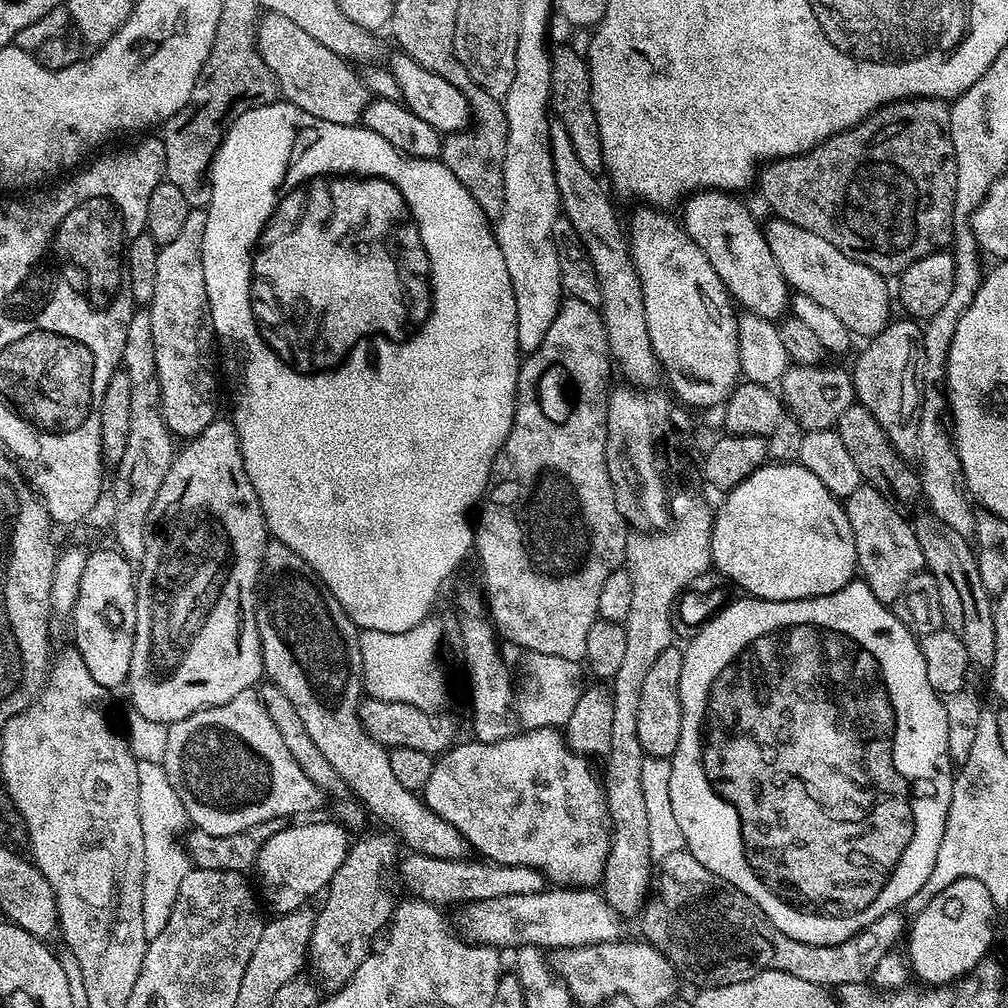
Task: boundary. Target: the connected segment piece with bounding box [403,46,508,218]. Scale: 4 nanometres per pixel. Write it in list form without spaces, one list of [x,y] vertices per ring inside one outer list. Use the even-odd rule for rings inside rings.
[[[454,46],[451,48],[408,48],[403,51],[414,62],[418,62],[426,70],[446,78],[468,99],[468,104],[472,107],[472,121],[469,127],[462,132],[454,132],[443,137],[440,145],[439,161],[445,164],[466,186],[470,192],[470,198],[478,202],[478,206],[484,212],[485,216],[495,218],[502,214],[504,205],[504,159],[506,158],[506,114],[504,105],[495,96],[491,96],[486,90],[482,90],[466,74],[466,70],[458,62],[454,54]]]

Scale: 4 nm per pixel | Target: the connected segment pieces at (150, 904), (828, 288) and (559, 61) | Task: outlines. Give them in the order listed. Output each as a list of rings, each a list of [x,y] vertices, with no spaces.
[[[141,814],[140,821],[144,843],[142,926],[144,933],[151,938],[162,934],[162,926],[166,926],[166,918],[170,918],[178,886],[182,886],[182,878],[190,871],[188,853],[182,847],[181,841],[180,844],[176,841],[176,835],[185,831],[184,825],[189,823],[189,818],[187,814]]]
[[[773,218],[763,229],[766,246],[770,246],[770,254],[774,254],[774,262],[778,262],[778,270],[782,270],[782,278],[793,293],[814,298],[814,302],[832,311],[856,338],[876,336],[890,323],[889,281],[880,273],[870,270],[870,266],[862,266],[862,262],[854,262],[854,258],[846,258],[826,238],[818,238],[818,234],[794,226],[794,222]]]
[[[553,47],[552,58],[552,95],[550,97],[550,112],[566,130],[574,151],[586,170],[600,174],[604,172],[602,158],[602,138],[598,134],[598,118],[594,118],[592,109],[592,91],[590,90],[590,74],[588,62],[572,48]]]

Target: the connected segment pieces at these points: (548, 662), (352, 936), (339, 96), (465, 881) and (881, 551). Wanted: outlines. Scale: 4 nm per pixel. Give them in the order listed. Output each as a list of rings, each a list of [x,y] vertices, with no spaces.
[[[528,652],[524,660],[524,681],[518,684],[514,692],[514,707],[517,721],[525,729],[554,728],[559,729],[570,722],[574,706],[582,694],[580,688],[581,665],[574,660]]]
[[[387,831],[372,832],[348,849],[342,866],[334,874],[323,893],[324,905],[316,912],[314,930],[310,934],[307,963],[316,971],[321,985],[343,986],[354,970],[373,951],[372,939],[385,931],[394,911],[394,899],[388,889],[388,871],[398,860],[397,841]]]
[[[273,12],[261,15],[260,24],[256,28],[256,45],[262,62],[266,62],[268,69],[276,76],[279,95],[287,103],[306,110],[306,114],[314,114],[314,118],[322,118],[322,122],[354,125],[361,123],[370,93],[361,75],[352,70],[353,65],[349,61],[334,54],[334,50],[326,50],[326,46],[322,46],[322,42],[310,38],[310,34],[306,34],[306,30],[302,30],[297,24],[290,22],[290,18],[282,18],[282,14]]]
[[[419,854],[401,855],[398,860],[400,880],[404,883],[405,893],[437,906],[456,904],[463,906],[473,904],[476,900],[489,900],[490,898],[506,898],[514,894],[534,894],[545,891],[546,881],[540,873],[532,868],[510,866],[509,864],[493,864],[481,862],[479,859],[471,860],[443,860],[430,858]]]
[[[861,483],[854,494],[847,496],[843,506],[848,515],[850,530],[854,534],[859,575],[874,598],[891,606],[902,592],[902,586],[906,586],[914,574],[925,571],[922,546],[918,546],[918,538],[914,538],[912,525],[907,519],[904,521],[903,514],[896,509],[899,507],[889,497],[866,483]]]

